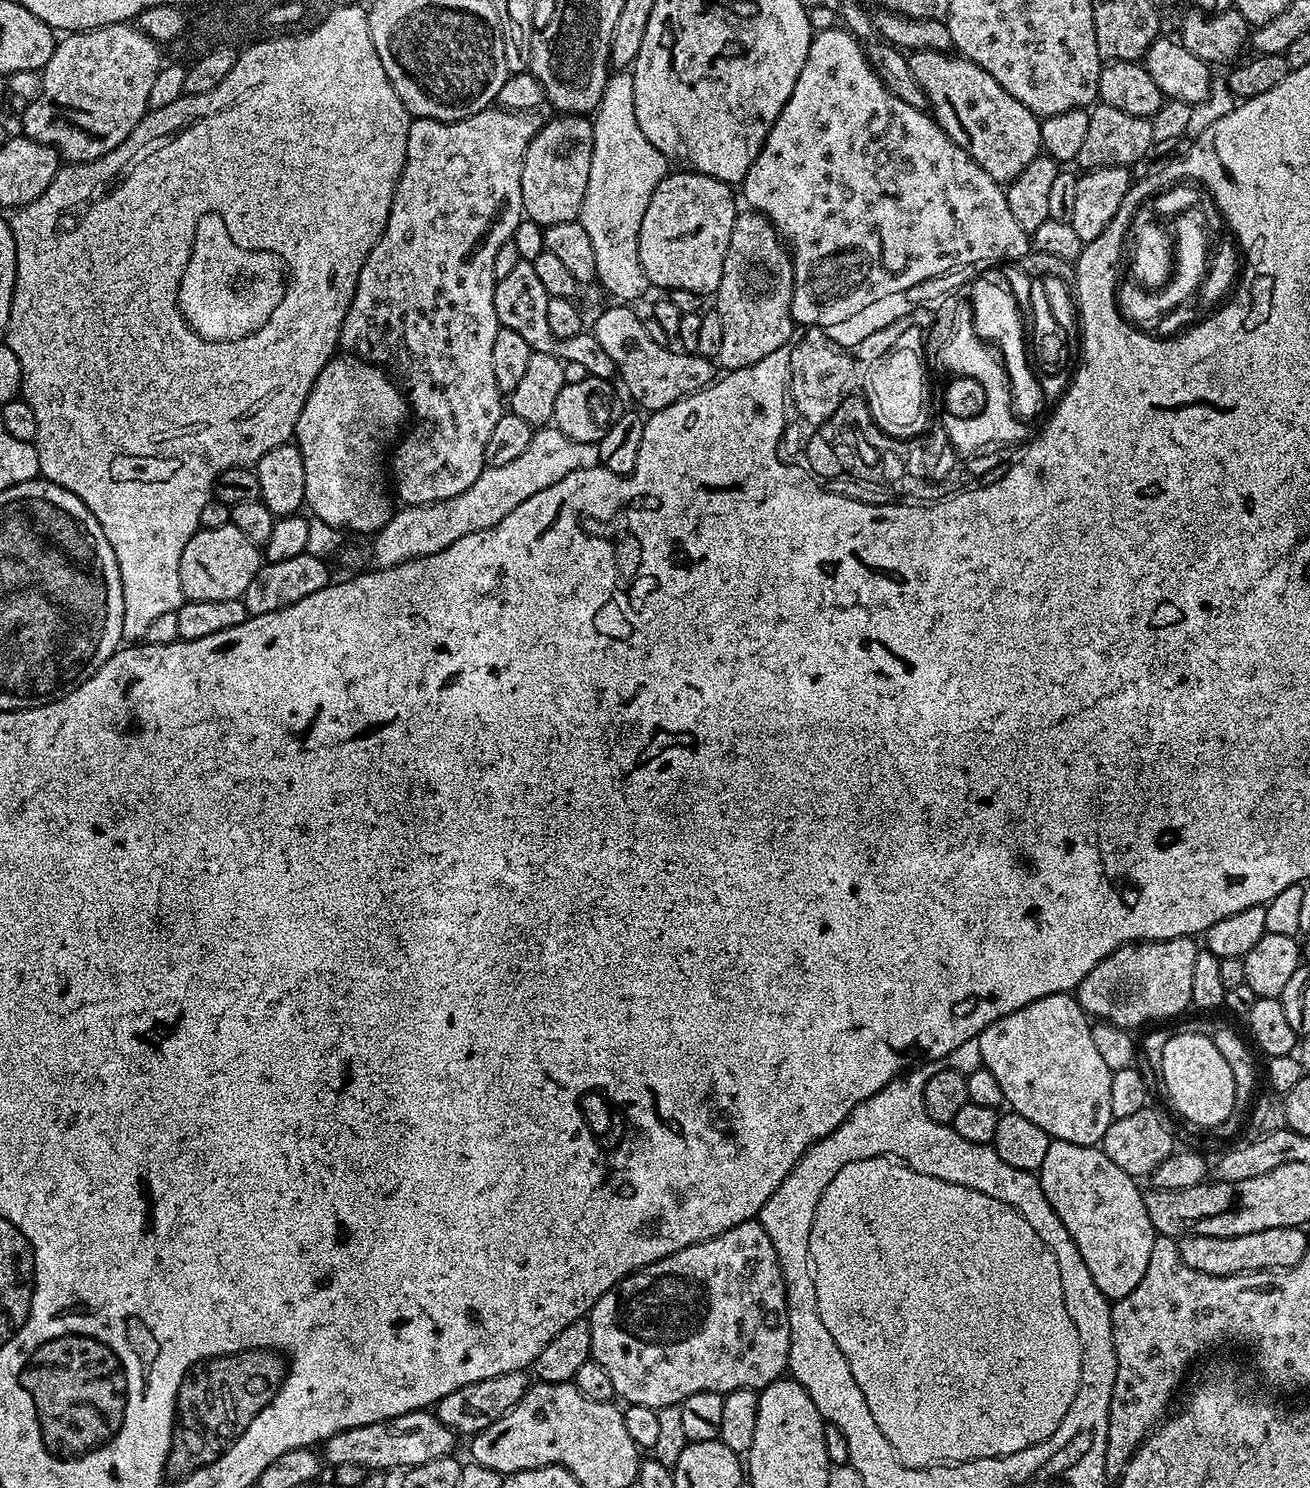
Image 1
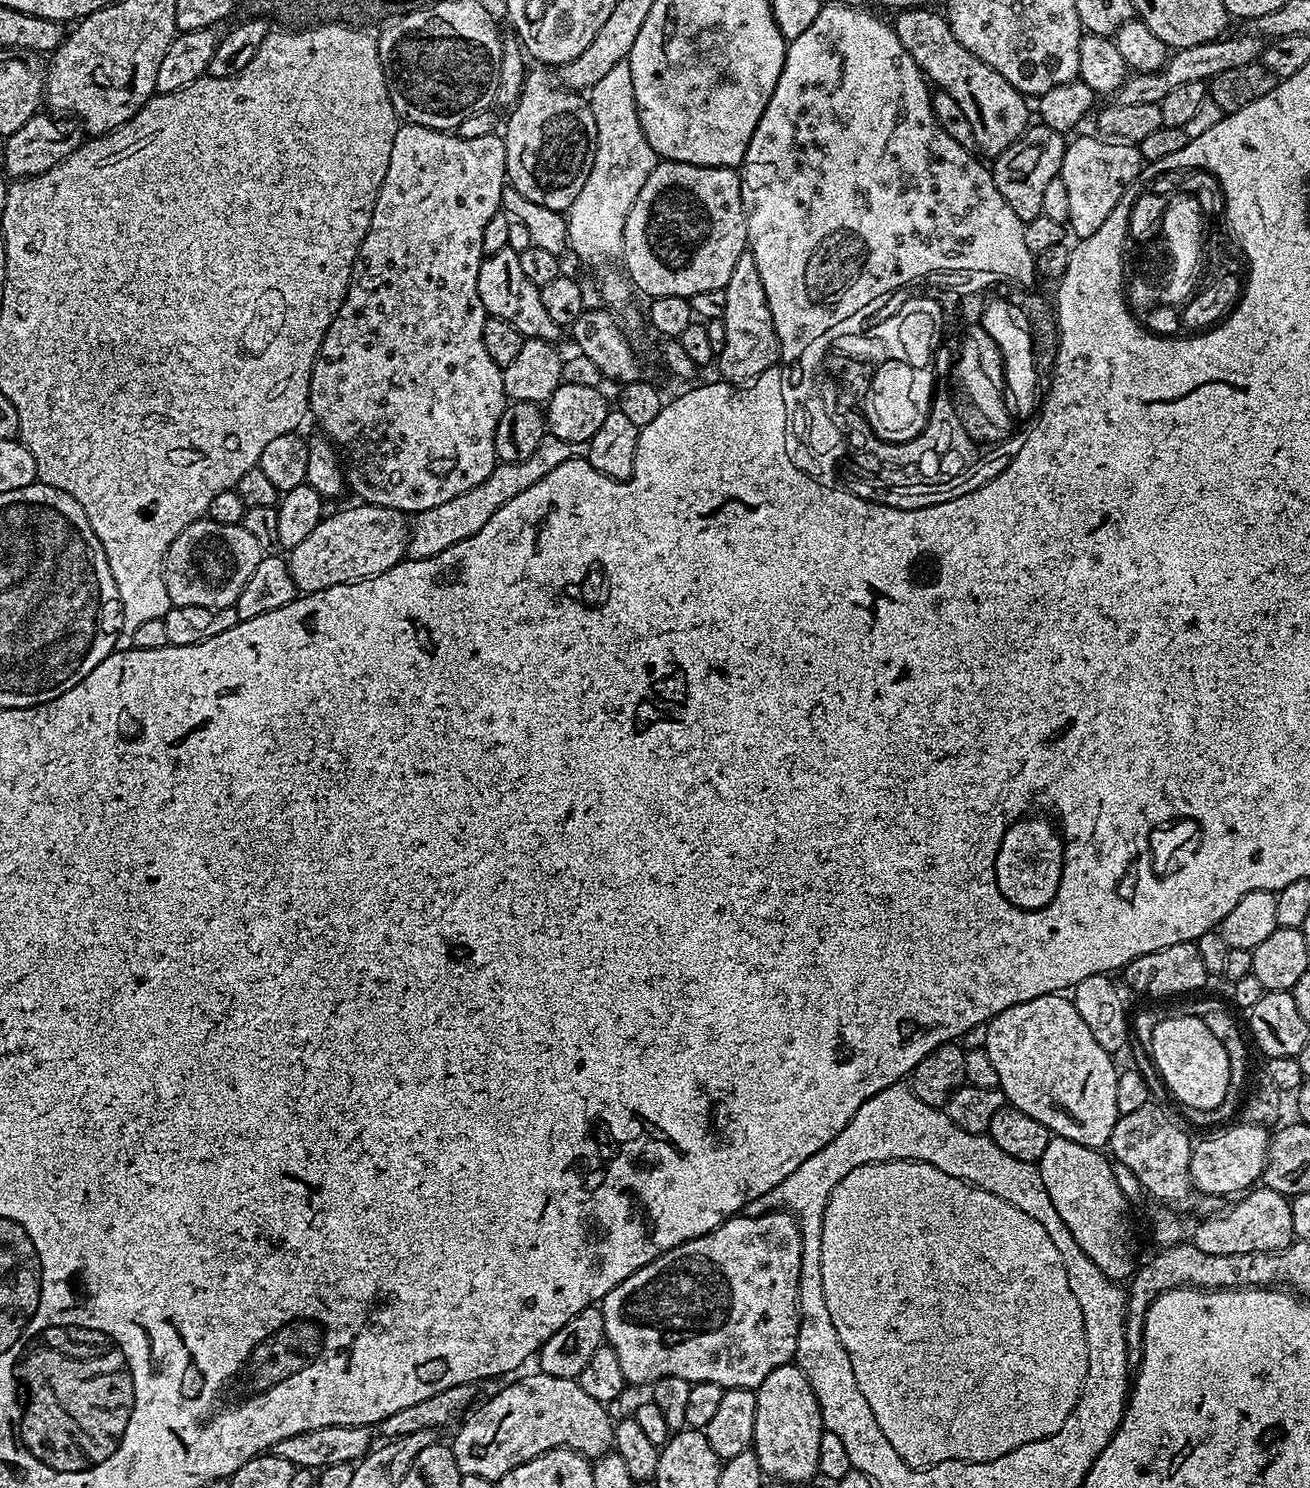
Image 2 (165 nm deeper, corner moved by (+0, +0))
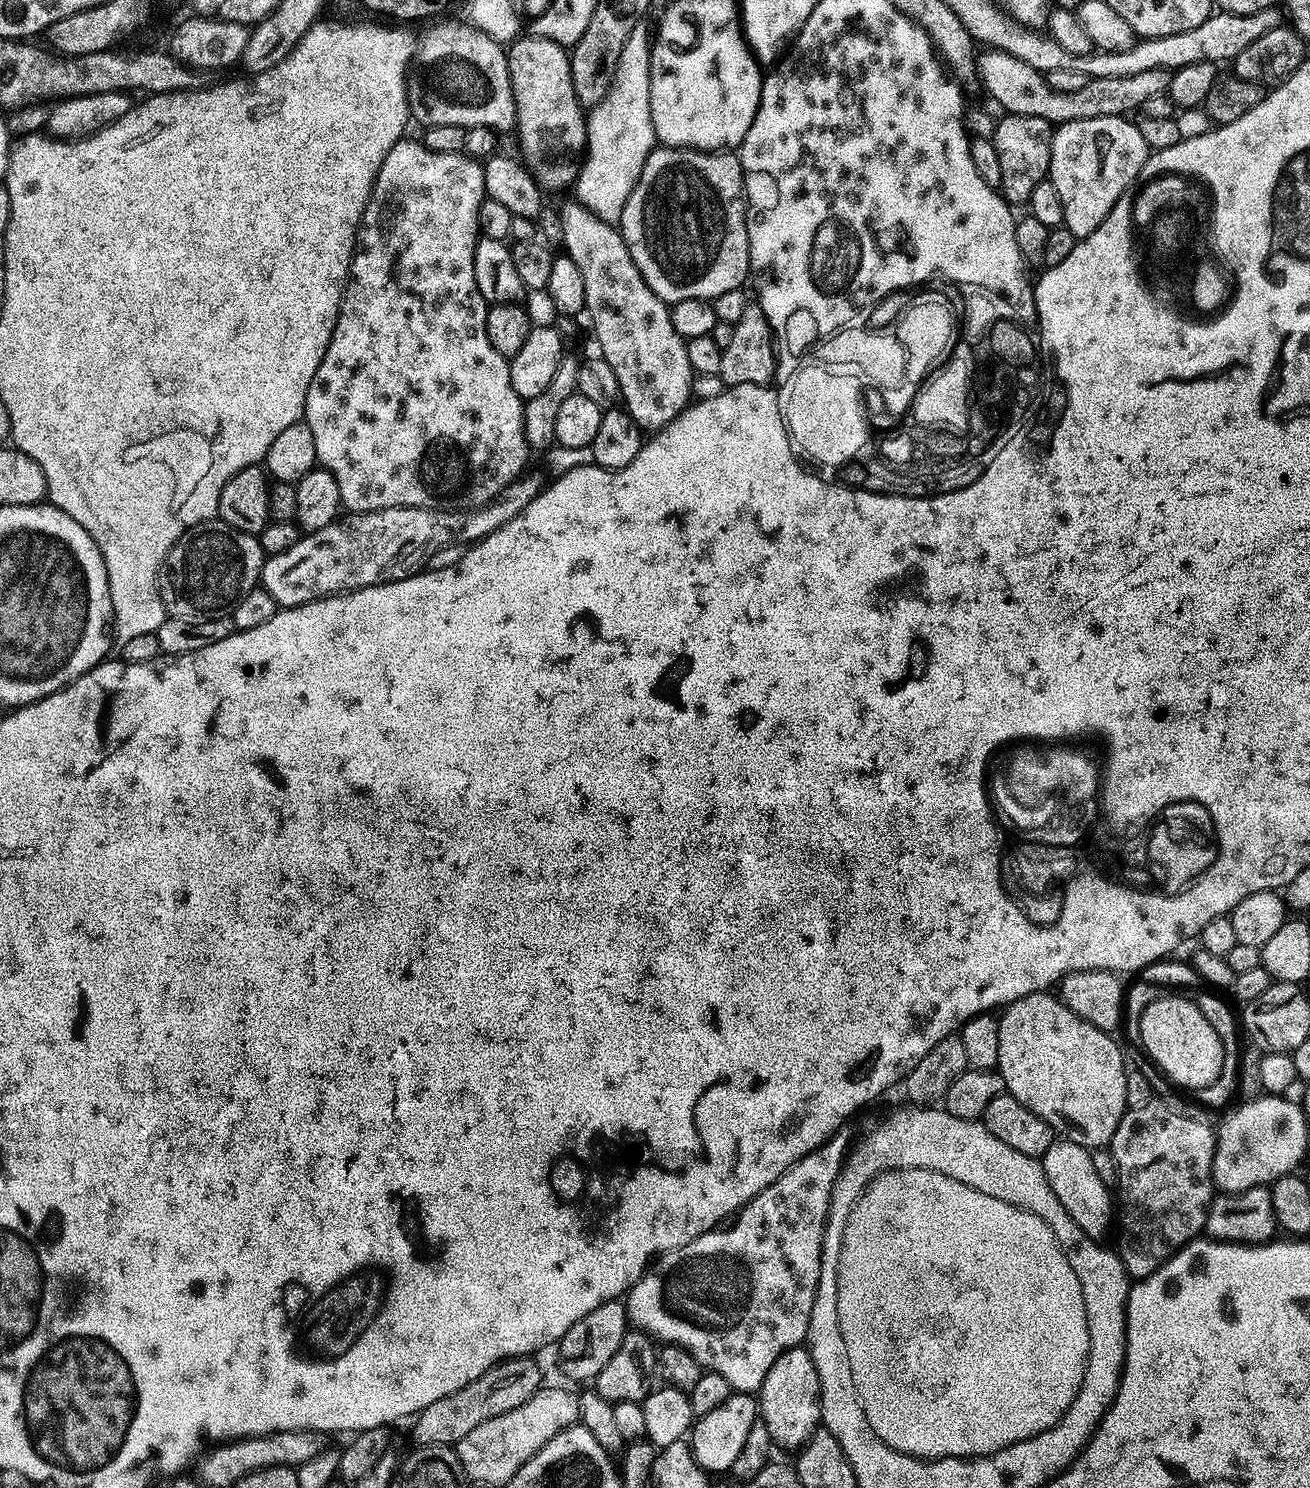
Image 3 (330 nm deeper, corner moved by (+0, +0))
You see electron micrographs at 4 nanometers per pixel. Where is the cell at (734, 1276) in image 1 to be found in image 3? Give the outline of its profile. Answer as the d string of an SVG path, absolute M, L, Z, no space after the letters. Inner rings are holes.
M840 1134L832 1136L821 1148L815 1148L813 1152L803 1156L801 1160L795 1160L773 1184L766 1186L766 1190L762 1190L740 1209L735 1217L735 1220L737 1220L733 1228L724 1226L719 1230L704 1232L686 1246L676 1248L672 1252L663 1253L651 1265L650 1270L641 1276L639 1282L633 1288L629 1288L626 1293L626 1307L631 1327L648 1333L649 1336L664 1344L677 1344L679 1348L686 1349L698 1361L701 1369L714 1374L722 1374L722 1378L726 1378L726 1382L730 1382L730 1386L736 1392L759 1393L766 1374L770 1374L770 1366L774 1366L774 1362L778 1362L778 1358L783 1352L791 1348L801 1347L808 1339L810 1306L814 1306L814 1294L818 1290L824 1219L828 1217L830 1190L834 1184L834 1178L839 1174L840 1167L844 1164L846 1158L846 1147L844 1148L842 1137L843 1135Z

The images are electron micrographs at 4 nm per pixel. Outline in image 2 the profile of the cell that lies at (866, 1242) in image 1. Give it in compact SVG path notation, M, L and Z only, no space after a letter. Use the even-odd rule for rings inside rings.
M883 1160L877 1164L863 1164L850 1170L850 1174L846 1174L846 1178L842 1178L842 1182L838 1182L838 1186L834 1186L822 1222L822 1287L826 1293L826 1307L830 1310L830 1319L836 1320L836 1324L840 1324L838 1338L850 1358L850 1366L854 1370L858 1390L862 1390L862 1398L866 1398L870 1411L874 1414L874 1422L878 1422L882 1434L886 1434L886 1442L890 1442L890 1446L894 1446L894 1450L898 1450L898 1458L905 1460L913 1470L928 1468L931 1464L941 1464L947 1460L981 1464L1002 1458L1006 1454L1010 1454L1010 1450L1018 1450L1018 1446L1026 1446L1030 1442L1038 1442L1046 1439L1047 1436L1053 1436L1064 1425L1066 1418L1072 1412L1072 1407L1078 1402L1088 1369L1086 1330L1082 1322L1082 1306L1078 1306L1078 1298L1074 1298L1074 1290L1070 1290L1070 1282L1066 1278L1066 1266L1062 1266L1062 1254L1058 1254L1054 1242L1050 1242L1050 1234L1046 1234L1046 1230L1042 1230L1042 1225L1034 1222L1034 1218L1030 1214L1022 1214L1022 1210L1018 1210L1018 1206L1010 1206L1010 1202L1002 1202L1002 1198L977 1188L974 1184L954 1178L934 1166L917 1160Z

